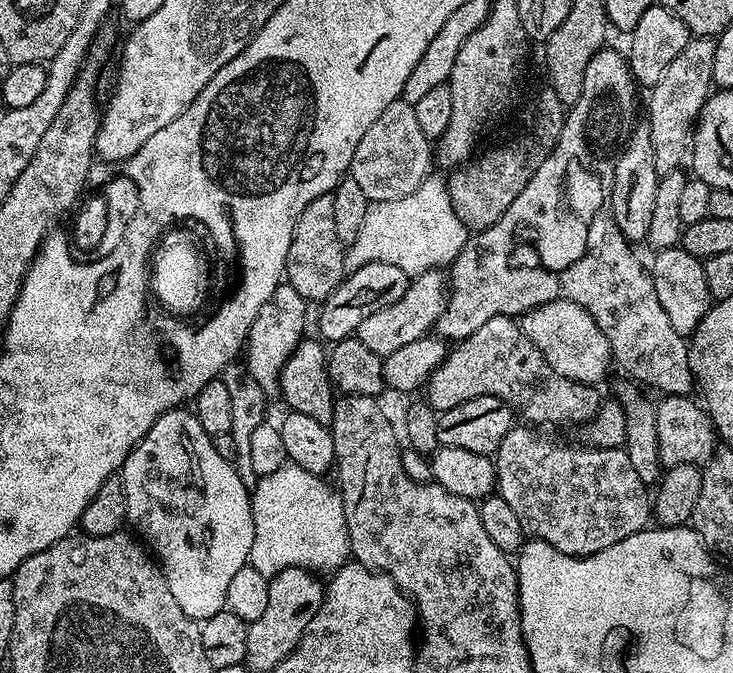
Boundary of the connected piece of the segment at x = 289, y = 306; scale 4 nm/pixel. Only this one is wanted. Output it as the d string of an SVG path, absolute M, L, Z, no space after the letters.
M281 282L278 290L270 294L266 306L258 310L258 318L254 318L254 326L250 326L246 345L246 356L248 352L246 369L267 394L279 393L280 375L300 341L305 339L304 327L308 324L308 308L310 308L309 301L304 300L302 294L294 290L294 286Z

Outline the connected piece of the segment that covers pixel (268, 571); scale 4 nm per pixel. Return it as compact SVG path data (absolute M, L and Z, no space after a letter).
M291 462L282 465L278 470L274 470L274 474L266 474L257 479L255 488L251 489L250 492L252 497L252 517L254 518L254 546L248 555L250 564L255 570L258 570L259 573L269 578L277 576L277 574L287 568L307 568L313 574L323 574L322 572L331 574L336 569L341 568L343 564L349 563L352 547L350 546L348 527L346 526L346 510L344 509L344 503L342 502L339 491L333 485L331 488L326 481L327 479L310 474L308 470L302 470L302 466Z

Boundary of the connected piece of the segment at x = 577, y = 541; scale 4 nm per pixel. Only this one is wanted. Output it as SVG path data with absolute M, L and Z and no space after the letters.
M514 426L502 438L494 453L494 463L498 494L518 514L525 537L546 542L562 554L593 556L646 527L650 520L650 492L623 448L563 448L550 437L539 436L535 427L524 427L528 428Z

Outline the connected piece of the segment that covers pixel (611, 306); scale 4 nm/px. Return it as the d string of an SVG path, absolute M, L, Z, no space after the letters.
M605 46L600 49L598 54L594 54L594 58L590 58L590 66L586 66L586 79L582 81L582 94L578 98L578 102L567 109L562 134L558 138L554 150L546 158L546 162L542 162L542 166L538 166L538 170L534 170L530 182L526 182L522 194L518 194L518 198L514 198L514 202L510 202L510 206L504 211L502 218L498 218L498 222L494 222L494 226L479 229L464 245L462 251L456 255L456 259L452 261L450 265L450 271L452 271L452 276L450 272L450 295L447 297L445 310L436 323L435 335L447 338L452 342L459 342L465 340L470 334L474 334L474 330L478 330L478 326L490 322L490 318L495 316L519 318L525 312L529 312L531 308L537 308L546 302L569 300L582 305L590 314L590 318L594 318L594 322L598 322L602 334L606 334L606 338L610 342L615 363L621 364L633 376L629 376L633 381L639 382L641 385L649 384L650 387L657 388L664 396L687 396L693 391L694 381L688 357L688 340L680 336L678 330L674 330L674 326L670 326L670 318L666 318L666 310L662 310L662 302L658 302L658 294L654 291L651 271L645 265L643 268L636 261L636 256L632 253L633 245L618 230L612 217L610 190L614 178L614 166L622 147L622 141L627 137L634 124L632 111L636 108L636 92L638 93L638 85L632 78L632 72L628 68L628 61L623 51L615 52L611 46Z

